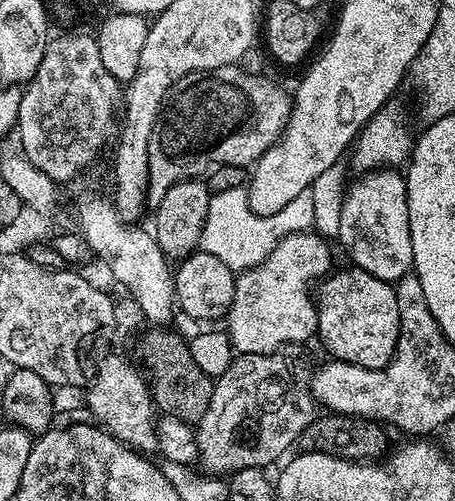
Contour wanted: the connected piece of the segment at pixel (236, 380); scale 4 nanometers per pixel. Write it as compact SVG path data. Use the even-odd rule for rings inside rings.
M287 346L269 354L235 355L222 376L214 380L212 402L196 425L197 463L202 464L203 473L226 478L245 468L265 469L266 464L277 456L285 457L289 448L297 445L300 434L316 415L310 389L312 367L302 360L302 350Z

